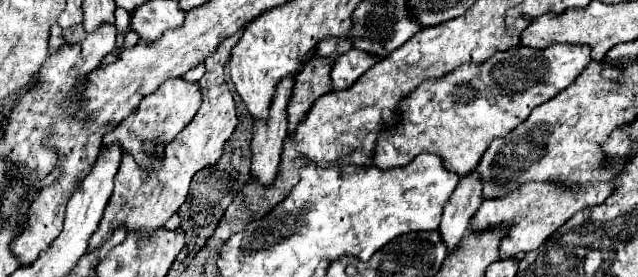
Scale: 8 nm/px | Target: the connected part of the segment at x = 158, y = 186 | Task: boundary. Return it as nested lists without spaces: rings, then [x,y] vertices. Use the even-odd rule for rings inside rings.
[[[239,29],[239,33],[231,35],[229,39],[225,39],[219,47],[217,53],[211,55],[211,59],[205,61],[205,75],[199,79],[201,85],[201,93],[203,93],[203,103],[197,111],[197,115],[193,117],[193,121],[171,141],[165,145],[165,159],[163,159],[163,167],[159,171],[147,173],[143,171],[133,157],[123,155],[119,171],[115,175],[115,189],[113,195],[105,207],[105,215],[99,221],[97,231],[91,235],[89,239],[89,253],[95,251],[97,247],[103,245],[103,241],[107,241],[121,225],[131,233],[131,231],[141,231],[145,229],[145,235],[151,235],[151,231],[157,231],[165,225],[165,221],[175,215],[179,211],[179,207],[185,203],[187,195],[189,195],[189,183],[193,179],[193,175],[207,167],[207,165],[215,165],[217,159],[223,153],[223,145],[225,141],[233,135],[235,127],[237,127],[237,115],[235,115],[235,101],[233,101],[233,93],[225,81],[225,63],[231,57],[231,49],[239,43],[239,35],[243,35],[243,29]]]

